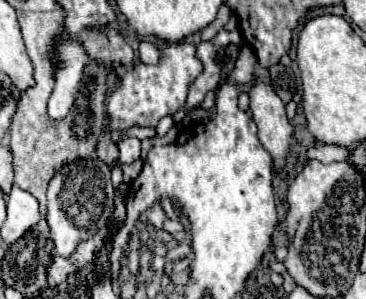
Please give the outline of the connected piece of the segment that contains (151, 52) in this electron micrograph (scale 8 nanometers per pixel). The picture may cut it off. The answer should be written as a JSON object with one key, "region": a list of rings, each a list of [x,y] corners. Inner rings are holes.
{"region":[[[147,41],[139,43],[139,55],[141,62],[145,64],[157,64],[160,60],[160,51]]]}

